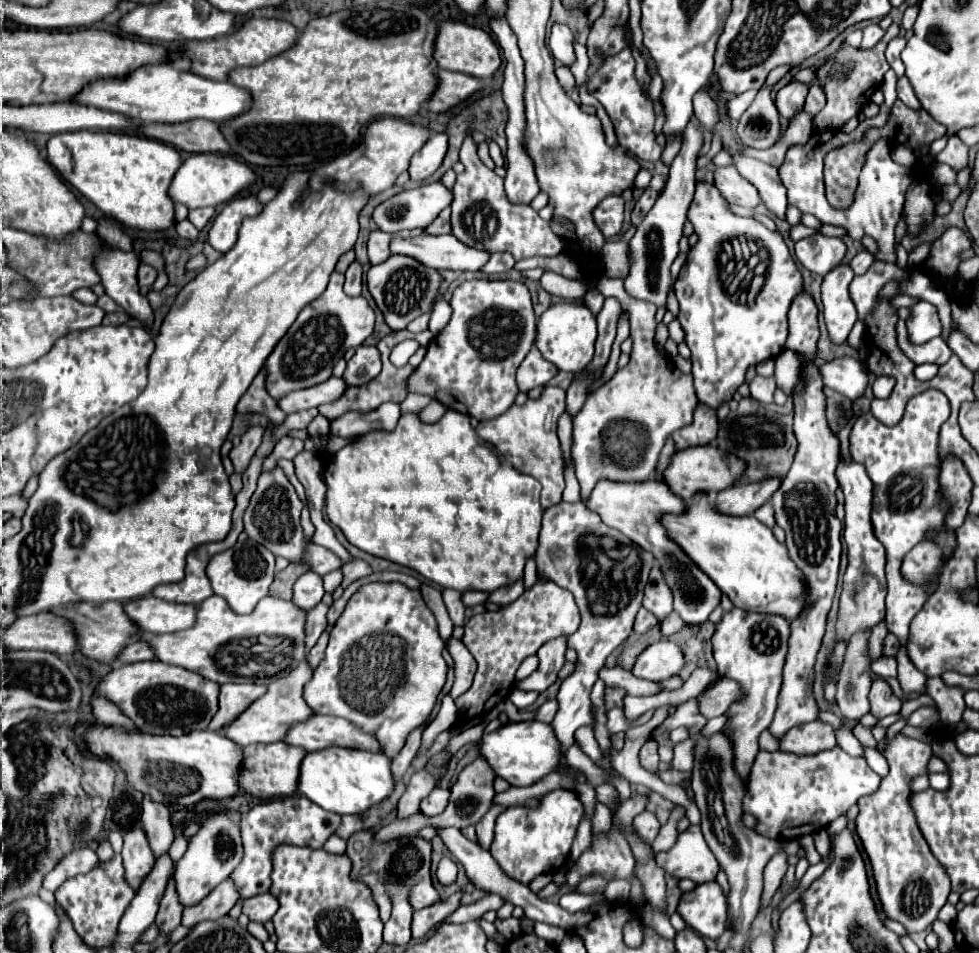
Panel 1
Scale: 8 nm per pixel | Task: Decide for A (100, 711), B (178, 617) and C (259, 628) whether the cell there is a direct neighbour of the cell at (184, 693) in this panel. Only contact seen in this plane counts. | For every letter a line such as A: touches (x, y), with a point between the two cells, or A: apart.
A: touches (118, 708)
B: apart
C: touches (187, 670)

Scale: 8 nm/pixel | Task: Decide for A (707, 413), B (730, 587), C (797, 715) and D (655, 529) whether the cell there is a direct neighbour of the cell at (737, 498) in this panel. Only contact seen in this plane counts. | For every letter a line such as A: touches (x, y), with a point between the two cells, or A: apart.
A: apart
B: touches (727, 513)
C: touches (776, 490)
D: apart

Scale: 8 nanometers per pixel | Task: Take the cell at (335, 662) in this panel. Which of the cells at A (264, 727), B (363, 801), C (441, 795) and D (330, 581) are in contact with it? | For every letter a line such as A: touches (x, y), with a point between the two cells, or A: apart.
A: touches (302, 692)
B: touches (385, 755)
C: apart
D: apart

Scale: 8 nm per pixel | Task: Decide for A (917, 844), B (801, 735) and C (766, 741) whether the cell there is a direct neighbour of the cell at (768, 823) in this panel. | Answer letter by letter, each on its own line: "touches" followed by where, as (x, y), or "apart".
A: touches (870, 794)
B: touches (808, 754)
C: touches (770, 751)

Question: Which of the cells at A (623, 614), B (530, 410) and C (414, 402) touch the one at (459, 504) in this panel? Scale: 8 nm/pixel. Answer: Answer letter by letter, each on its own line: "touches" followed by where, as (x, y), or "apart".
A: touches (539, 534)
B: touches (526, 474)
C: touches (410, 412)

